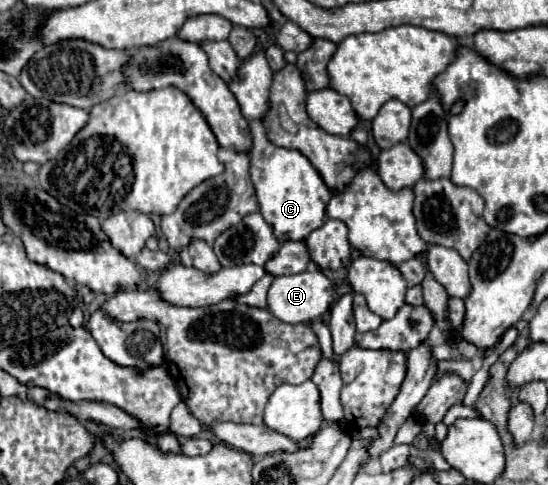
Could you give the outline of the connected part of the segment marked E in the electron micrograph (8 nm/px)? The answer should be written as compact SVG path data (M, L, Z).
M302 271L296 275L280 275L274 277L268 295L268 311L278 317L284 323L304 323L304 321L312 321L322 317L324 313L330 311L330 305L334 301L334 289L332 289L332 281L322 273L322 271Z

